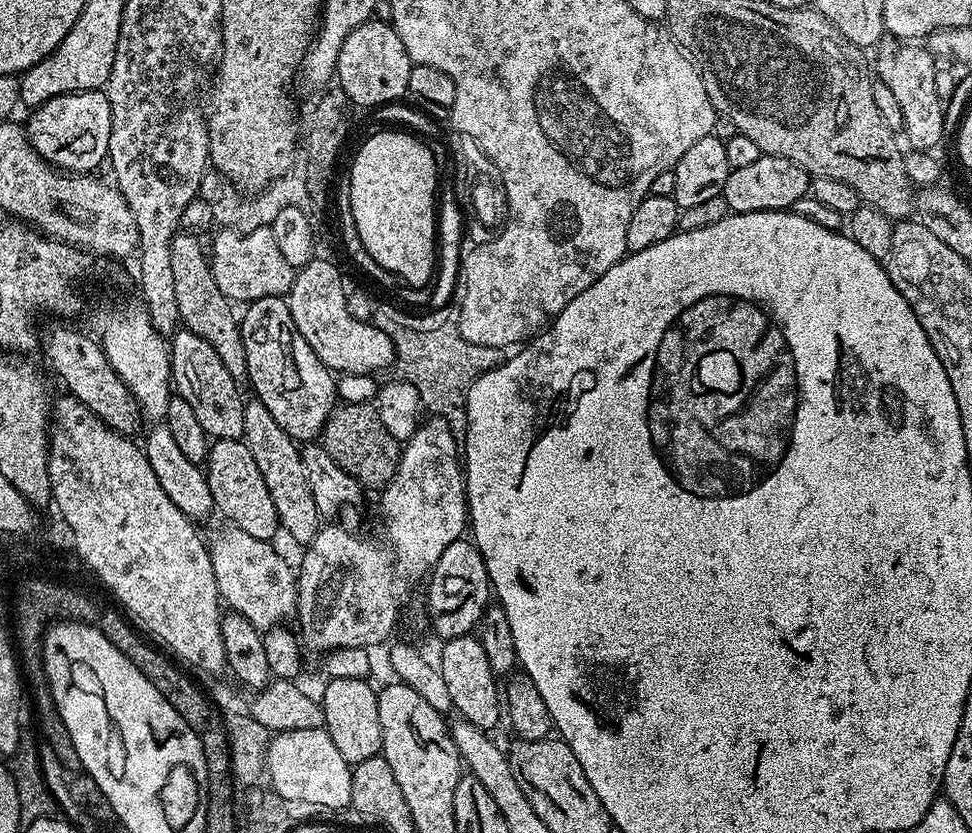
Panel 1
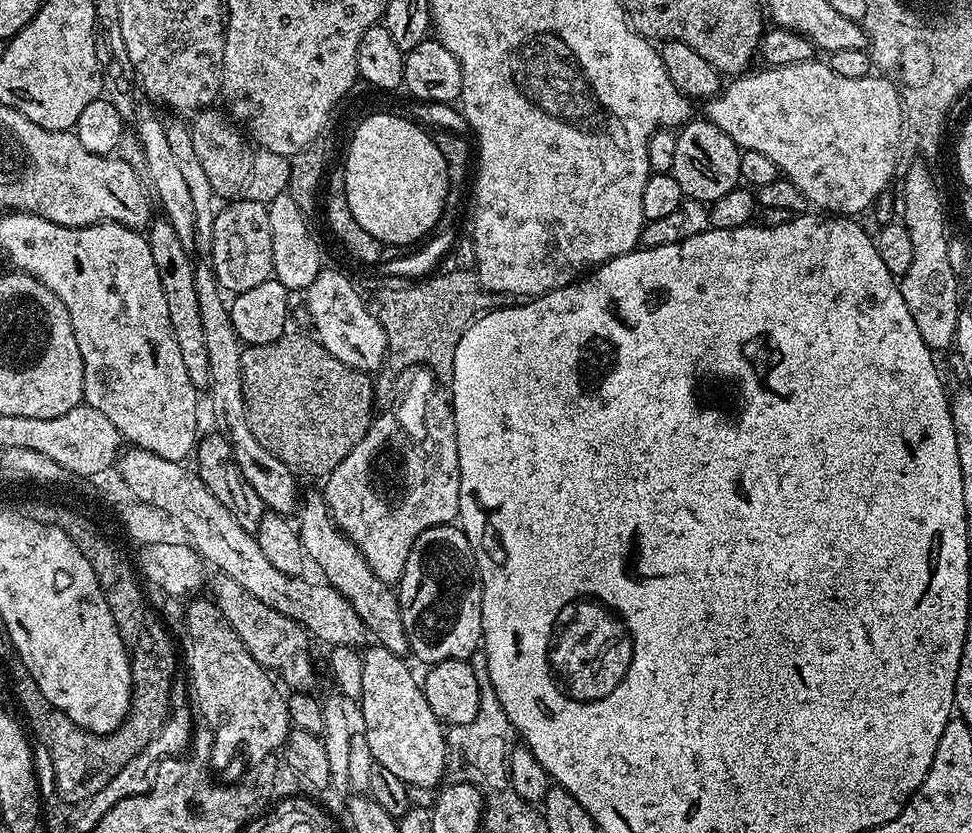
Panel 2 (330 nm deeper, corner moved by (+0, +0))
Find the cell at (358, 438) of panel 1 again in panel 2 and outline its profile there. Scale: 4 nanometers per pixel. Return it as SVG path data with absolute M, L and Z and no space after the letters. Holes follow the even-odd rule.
M289 331L269 344L250 344L242 354L242 386L246 418L250 422L250 434L258 438L258 446L266 446L282 462L286 462L297 473L327 478L362 442L374 419L372 403L376 392L372 389L373 377L365 371L356 371L344 365L323 348L311 335L299 336Z

